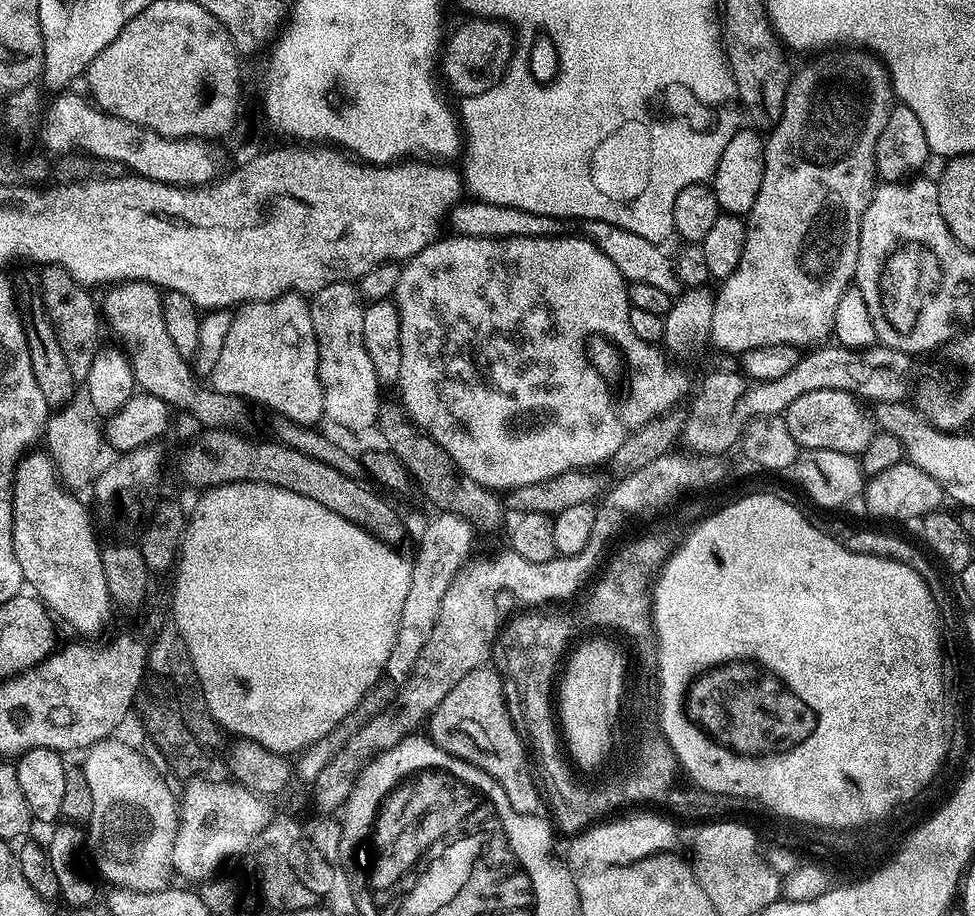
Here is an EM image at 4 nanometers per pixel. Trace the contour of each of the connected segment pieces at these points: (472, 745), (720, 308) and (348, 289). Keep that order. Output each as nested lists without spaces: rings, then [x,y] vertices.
[[[495,667],[470,670],[432,711],[426,732],[432,743],[442,750],[490,774],[490,778],[506,790],[506,798],[510,798],[510,806],[514,806],[518,814],[534,816],[541,811],[541,794],[532,777],[528,749],[511,721],[504,701],[504,683]]]
[[[852,54],[837,64],[816,64],[813,68],[804,68],[788,84],[788,93],[784,96],[784,109],[780,112],[780,121],[772,133],[767,133],[764,146],[764,177],[758,190],[758,198],[749,210],[746,223],[746,246],[742,250],[742,262],[738,262],[738,270],[730,274],[719,285],[720,293],[715,293],[714,322],[712,323],[712,340],[724,352],[743,354],[752,348],[762,346],[788,345],[791,348],[807,349],[809,346],[820,346],[833,335],[835,310],[839,299],[850,288],[856,274],[858,262],[858,242],[862,214],[866,206],[870,206],[872,195],[878,187],[878,175],[875,166],[875,147],[878,146],[879,135],[886,126],[887,118],[894,107],[894,93],[887,69],[878,60],[868,54]]]
[[[346,280],[322,286],[310,296],[310,318],[314,318],[314,334],[319,342],[320,381],[323,382],[325,417],[354,432],[372,430],[375,427],[382,403],[382,385],[363,337],[365,307],[359,287]]]

